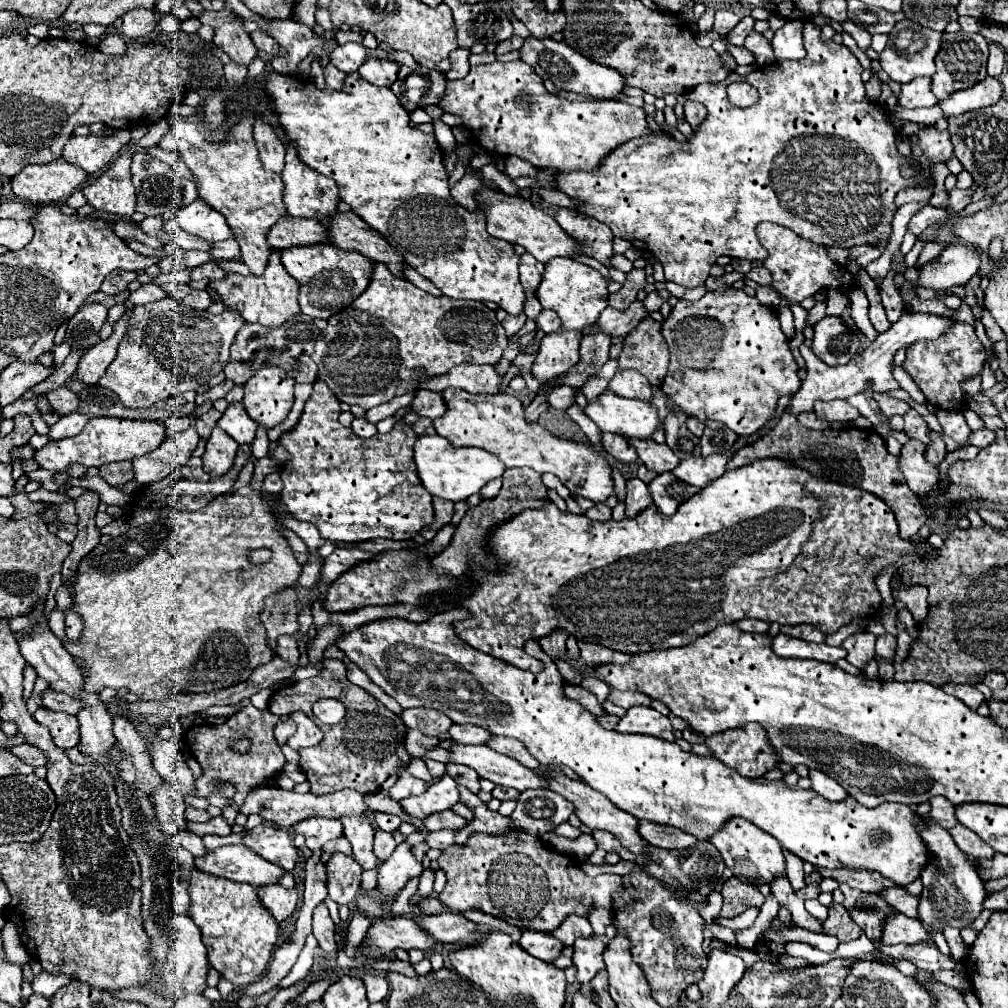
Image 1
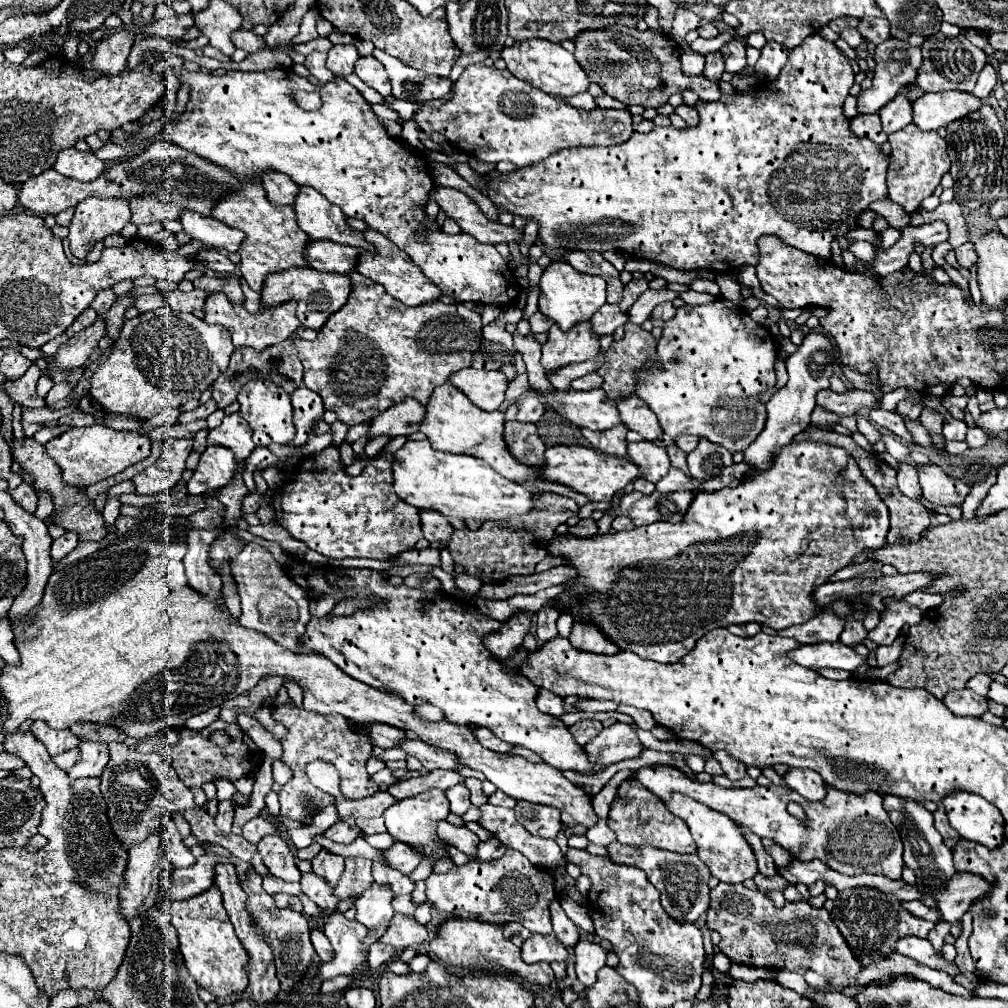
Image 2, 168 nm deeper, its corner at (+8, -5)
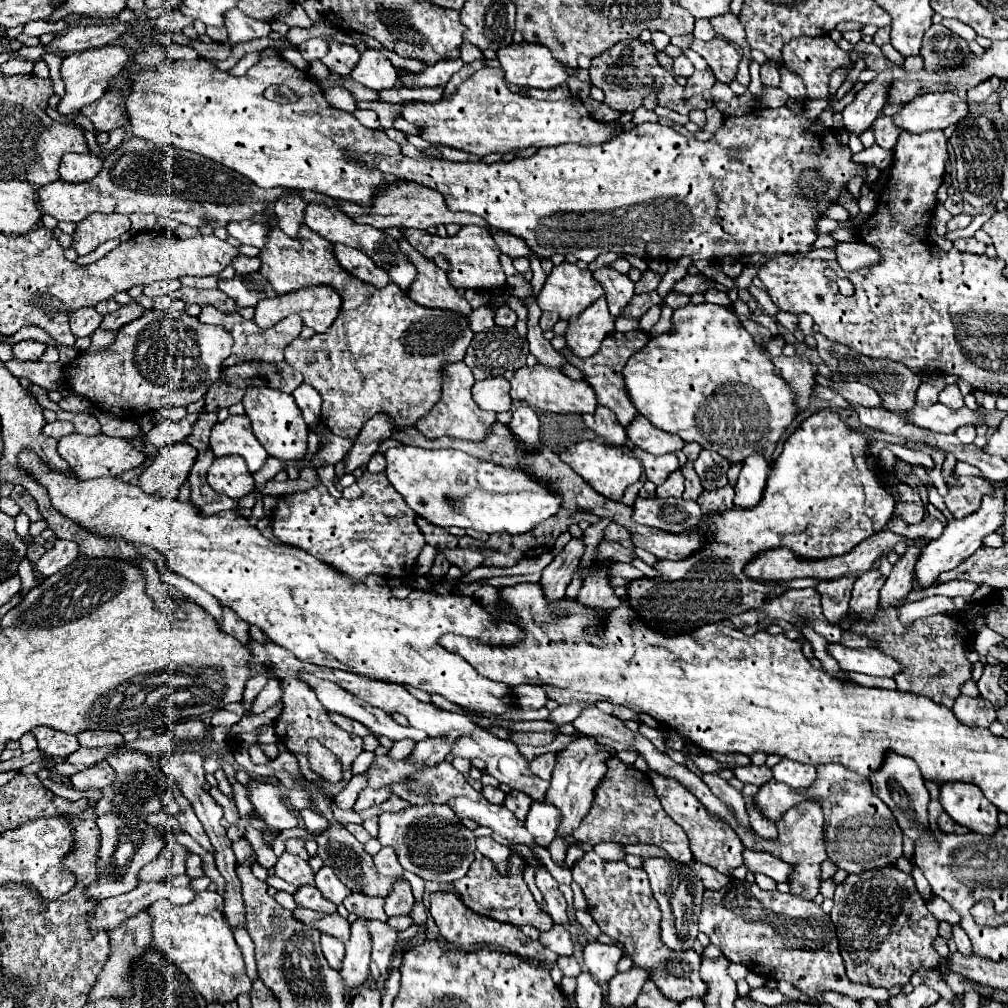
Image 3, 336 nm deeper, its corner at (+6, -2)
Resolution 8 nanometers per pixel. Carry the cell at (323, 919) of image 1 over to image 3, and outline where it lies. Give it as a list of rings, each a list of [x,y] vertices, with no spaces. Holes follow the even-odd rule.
[[[322,934],[320,944],[322,944],[322,952],[324,952],[328,964],[330,964],[334,970],[340,970],[340,966],[342,966],[342,958],[346,956],[344,944],[338,942],[336,938],[330,938],[328,934]]]

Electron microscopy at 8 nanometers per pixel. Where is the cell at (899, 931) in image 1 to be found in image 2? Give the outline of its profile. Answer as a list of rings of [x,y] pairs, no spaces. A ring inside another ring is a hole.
[[[904,937],[902,941],[896,943],[896,953],[900,955],[906,955],[918,963],[924,963],[928,967],[934,967],[934,969],[942,969],[946,971],[948,975],[956,975],[960,969],[954,965],[954,963],[948,963],[944,961],[942,955],[938,955],[934,951],[934,947],[930,945],[928,939],[918,939],[918,937]]]

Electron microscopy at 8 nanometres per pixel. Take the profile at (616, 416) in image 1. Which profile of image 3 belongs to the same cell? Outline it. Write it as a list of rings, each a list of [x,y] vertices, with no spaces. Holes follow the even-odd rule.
[[[522,366],[514,372],[514,378],[510,380],[512,400],[526,402],[532,408],[540,408],[544,412],[556,412],[556,414],[592,414],[596,410],[596,396],[594,390],[584,380],[570,380],[564,376],[558,368],[550,366]]]

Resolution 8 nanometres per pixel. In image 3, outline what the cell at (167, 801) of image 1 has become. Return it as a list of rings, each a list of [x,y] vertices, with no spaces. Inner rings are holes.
[[[142,910],[138,916],[128,918],[122,926],[118,926],[114,932],[110,932],[110,958],[106,960],[106,966],[102,970],[102,974],[98,976],[98,982],[92,986],[90,994],[88,994],[88,1004],[102,1000],[102,998],[116,998],[122,1000],[126,996],[132,994],[132,986],[130,986],[130,970],[134,968],[134,962],[138,962],[138,958],[142,958],[142,954],[146,954],[146,950],[150,950],[150,940],[152,940],[152,920],[148,910]]]

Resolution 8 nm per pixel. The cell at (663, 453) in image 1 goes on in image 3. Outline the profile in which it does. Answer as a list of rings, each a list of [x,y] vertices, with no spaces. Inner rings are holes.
[[[634,448],[634,456],[642,462],[646,478],[650,482],[654,482],[656,486],[660,486],[674,470],[678,470],[678,458],[676,454],[664,454],[664,456],[654,456],[648,454],[640,448]]]

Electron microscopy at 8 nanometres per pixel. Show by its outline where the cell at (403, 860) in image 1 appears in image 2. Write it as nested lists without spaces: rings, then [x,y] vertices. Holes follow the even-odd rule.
[[[376,881],[356,899],[356,921],[372,931],[372,935],[366,939],[368,945],[380,939],[384,935],[384,929],[388,929],[388,921],[394,917],[394,909],[390,905],[392,899],[394,893],[390,885],[378,885]]]

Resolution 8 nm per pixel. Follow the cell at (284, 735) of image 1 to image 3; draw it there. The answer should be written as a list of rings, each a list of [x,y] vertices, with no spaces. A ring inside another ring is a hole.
[[[282,678],[280,686],[282,686],[284,708],[282,708],[280,716],[278,716],[278,720],[274,722],[274,730],[276,730],[278,742],[282,742],[298,758],[300,774],[304,778],[308,778],[308,780],[316,780],[316,776],[318,776],[316,772],[312,772],[312,768],[308,764],[308,740],[314,738],[314,740],[318,740],[324,748],[328,748],[338,758],[338,762],[342,764],[342,780],[344,780],[344,784],[348,784],[350,778],[352,778],[352,772],[350,772],[352,762],[362,752],[362,738],[342,730],[336,724],[332,724],[328,720],[326,708],[318,702],[316,694],[310,690],[310,686],[306,682],[298,680],[298,678]]]

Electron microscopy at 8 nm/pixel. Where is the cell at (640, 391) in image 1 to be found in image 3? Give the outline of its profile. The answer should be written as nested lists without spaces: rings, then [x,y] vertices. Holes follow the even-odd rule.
[[[636,416],[634,422],[626,428],[626,434],[638,448],[650,454],[668,454],[684,448],[684,440],[680,436],[662,432],[654,428],[646,418],[640,416]]]

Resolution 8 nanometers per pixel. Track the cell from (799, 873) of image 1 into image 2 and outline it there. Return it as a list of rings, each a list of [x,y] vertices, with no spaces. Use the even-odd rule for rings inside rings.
[[[764,839],[762,843],[764,843],[764,847],[768,849],[768,855],[772,855],[772,857],[774,857],[774,863],[776,863],[776,867],[784,869],[784,867],[788,867],[788,865],[790,865],[792,857],[790,857],[790,853],[788,853],[786,849],[782,849],[778,843],[772,843],[770,839]]]

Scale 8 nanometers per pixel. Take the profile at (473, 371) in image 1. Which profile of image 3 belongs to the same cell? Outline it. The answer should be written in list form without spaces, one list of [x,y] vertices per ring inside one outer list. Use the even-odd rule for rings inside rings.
[[[504,376],[488,378],[474,384],[474,402],[482,410],[504,412],[512,408],[512,398],[508,392],[510,392],[510,382]]]

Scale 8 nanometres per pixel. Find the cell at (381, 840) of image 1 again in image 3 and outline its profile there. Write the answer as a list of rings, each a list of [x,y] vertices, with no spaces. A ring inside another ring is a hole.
[[[402,880],[386,898],[386,914],[388,916],[408,916],[414,908],[414,896],[410,884]]]

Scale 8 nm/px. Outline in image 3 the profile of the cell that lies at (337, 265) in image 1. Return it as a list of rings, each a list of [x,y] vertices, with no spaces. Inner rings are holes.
[[[312,286],[312,288],[304,288],[304,290],[298,290],[298,292],[292,292],[292,294],[282,294],[282,296],[258,302],[256,314],[254,314],[254,322],[264,330],[264,328],[270,328],[270,326],[278,324],[282,318],[286,318],[290,314],[300,314],[304,326],[308,326],[314,332],[322,334],[336,320],[338,312],[340,312],[340,302],[342,300],[338,298],[338,294],[332,288],[328,288],[328,286]]]

